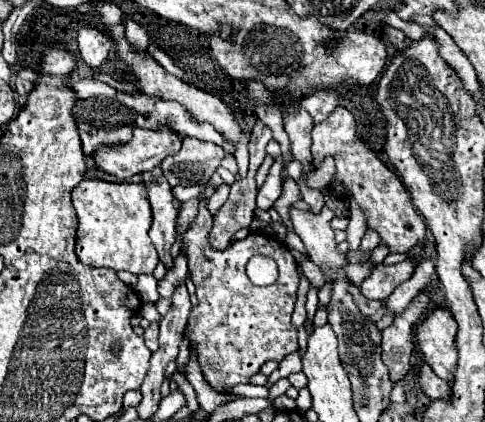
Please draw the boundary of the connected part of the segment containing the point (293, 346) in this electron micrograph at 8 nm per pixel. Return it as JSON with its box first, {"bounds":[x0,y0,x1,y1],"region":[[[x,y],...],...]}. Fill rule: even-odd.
{"bounds":[182,202,300,392],"region":[[[200,202],[200,212],[184,234],[182,250],[188,256],[188,270],[192,274],[198,306],[192,308],[186,334],[192,340],[192,348],[198,354],[198,362],[206,382],[224,392],[224,386],[248,384],[250,376],[260,372],[260,366],[268,360],[282,362],[284,356],[298,350],[296,330],[290,322],[300,276],[296,260],[290,250],[274,236],[264,232],[250,232],[244,240],[232,242],[226,250],[218,252],[210,246],[208,234],[212,228],[212,216]],[[252,256],[274,256],[280,264],[280,278],[272,286],[254,286],[246,276],[246,264]]]}

